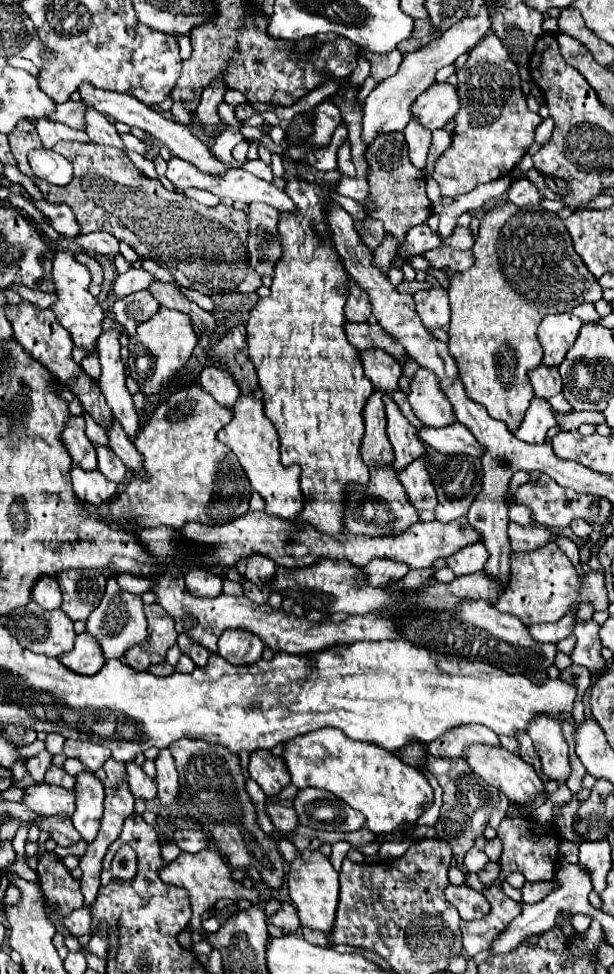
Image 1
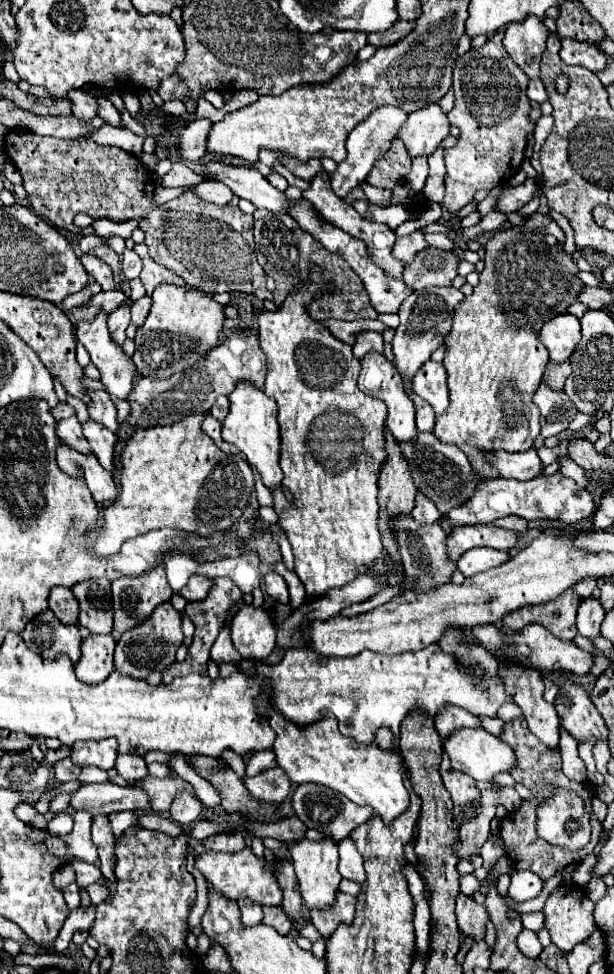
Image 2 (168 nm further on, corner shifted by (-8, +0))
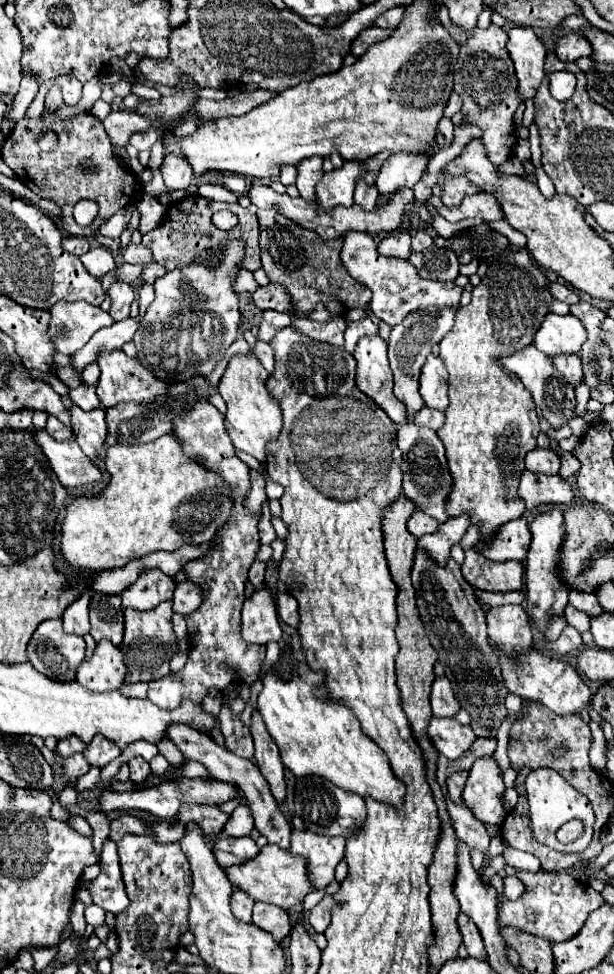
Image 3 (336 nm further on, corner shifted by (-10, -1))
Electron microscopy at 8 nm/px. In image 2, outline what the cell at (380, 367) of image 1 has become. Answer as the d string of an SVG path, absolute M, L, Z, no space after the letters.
M365 330L359 332L353 344L353 354L361 360L369 350L377 350L379 354L383 354L383 336L381 332L373 332L373 330Z

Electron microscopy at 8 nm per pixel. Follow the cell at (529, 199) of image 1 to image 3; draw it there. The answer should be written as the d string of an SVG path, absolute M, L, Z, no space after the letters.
M477 193L471 197L465 197L459 207L441 207L439 215L443 215L447 221L457 223L467 217L479 217L483 221L499 221L503 219L503 211L499 211L499 201L493 195Z

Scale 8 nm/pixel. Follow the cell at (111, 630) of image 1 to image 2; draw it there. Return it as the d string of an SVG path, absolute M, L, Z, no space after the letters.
M163 566L141 576L125 576L113 580L111 588L115 610L115 638L121 638L123 630L129 630L129 626L135 626L137 622L141 622L141 618L147 618L161 602L173 596Z

